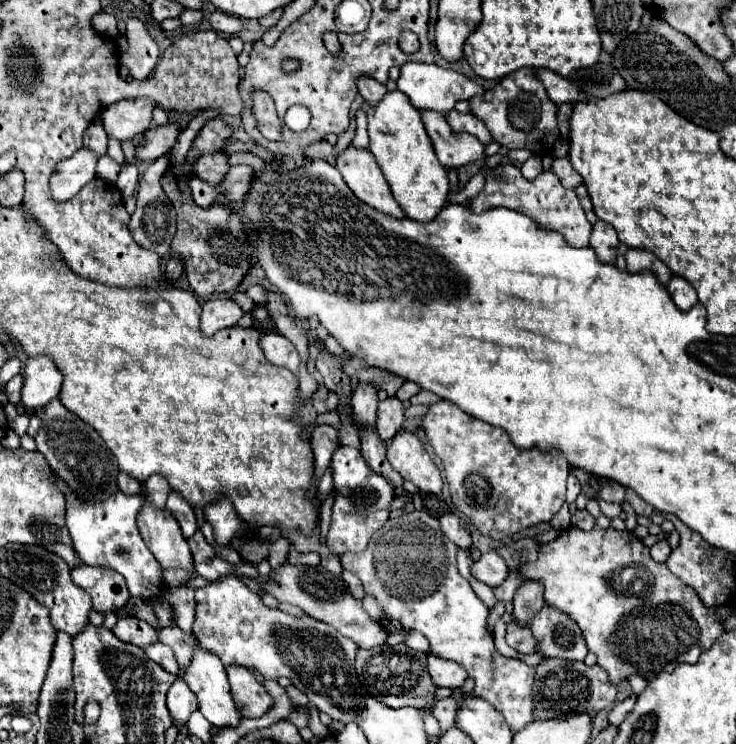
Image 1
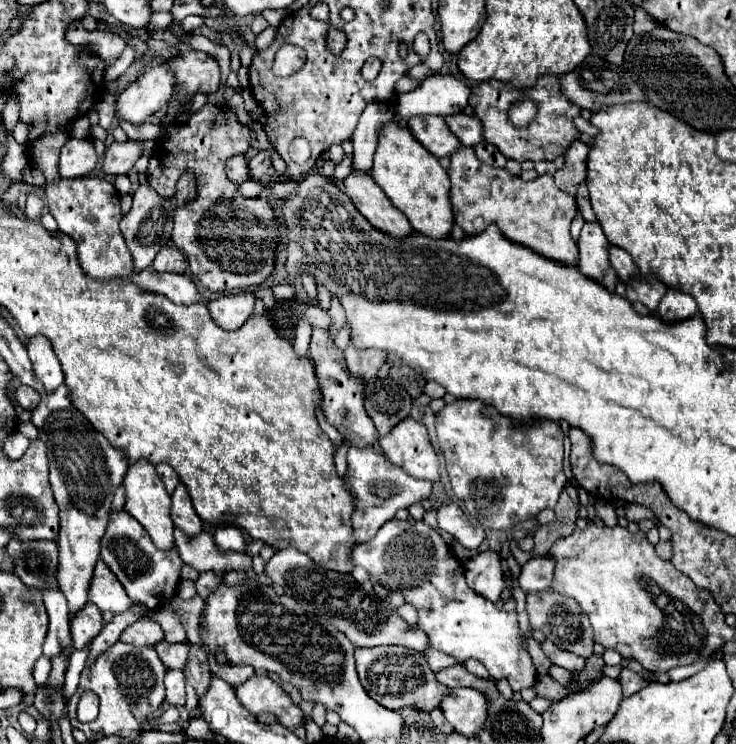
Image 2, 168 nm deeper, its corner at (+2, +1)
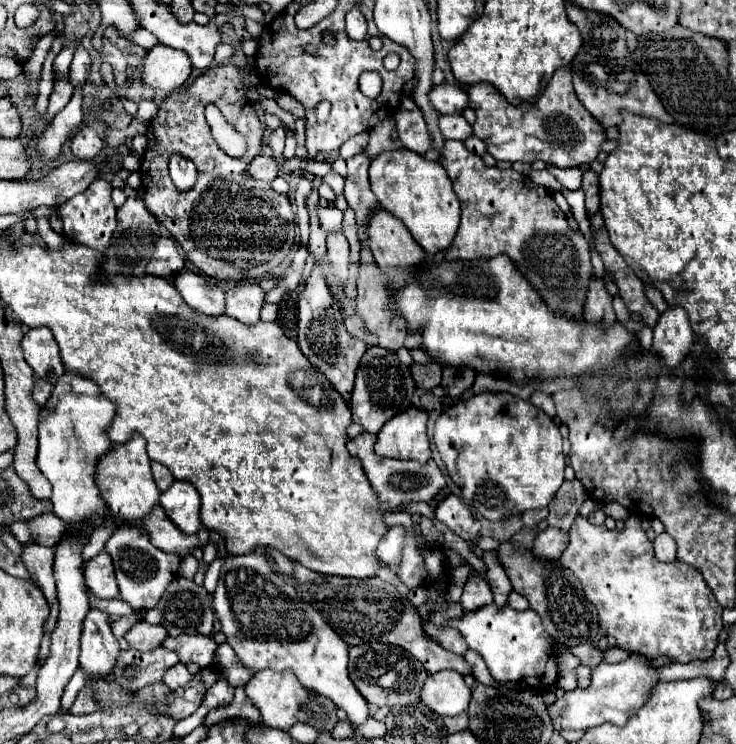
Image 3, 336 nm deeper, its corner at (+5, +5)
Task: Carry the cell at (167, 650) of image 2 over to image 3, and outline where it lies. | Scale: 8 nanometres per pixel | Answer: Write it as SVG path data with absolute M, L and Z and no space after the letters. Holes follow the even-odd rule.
M180 636L166 638L166 648L174 650L180 656L180 662L198 662L200 666L212 666L218 644L212 636Z

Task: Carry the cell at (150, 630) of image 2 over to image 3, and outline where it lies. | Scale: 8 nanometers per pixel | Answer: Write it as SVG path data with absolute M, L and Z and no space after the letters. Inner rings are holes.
M140 620L138 624L134 624L128 632L126 632L126 642L136 648L136 650L154 650L156 646L162 646L162 642L166 640L168 632L164 630L164 626L154 626L154 624L148 624L144 620Z

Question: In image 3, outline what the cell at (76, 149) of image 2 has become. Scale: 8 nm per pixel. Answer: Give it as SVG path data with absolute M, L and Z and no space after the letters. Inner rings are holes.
M82 126L70 138L70 150L72 150L74 158L78 158L78 160L94 160L102 152L102 148L104 148L102 138L98 136L98 132L94 128L88 128L88 126Z

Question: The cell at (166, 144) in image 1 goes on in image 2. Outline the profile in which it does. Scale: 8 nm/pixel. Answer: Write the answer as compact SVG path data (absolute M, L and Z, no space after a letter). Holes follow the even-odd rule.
M127 140L123 144L113 142L105 152L103 170L107 174L115 174L115 176L127 174L141 156L143 156L143 142L139 142L139 140Z

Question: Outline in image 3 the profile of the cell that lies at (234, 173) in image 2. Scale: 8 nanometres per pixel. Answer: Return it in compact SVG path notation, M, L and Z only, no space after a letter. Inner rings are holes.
M258 156L250 162L250 168L248 168L248 174L256 180L266 180L266 182L272 182L274 178L280 176L280 164L274 156Z

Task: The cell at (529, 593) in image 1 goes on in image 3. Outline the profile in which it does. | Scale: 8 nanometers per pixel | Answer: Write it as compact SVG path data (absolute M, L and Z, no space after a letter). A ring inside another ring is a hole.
M548 526L546 530L542 530L542 532L536 536L534 554L540 556L540 558L556 560L556 558L560 558L560 554L564 552L566 546L568 546L568 532L562 530L562 528Z

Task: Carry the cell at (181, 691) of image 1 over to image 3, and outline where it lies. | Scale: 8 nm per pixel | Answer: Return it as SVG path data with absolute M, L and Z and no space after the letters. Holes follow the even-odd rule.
M182 662L174 664L174 666L168 668L168 672L164 674L164 684L166 684L170 690L176 690L176 688L180 688L180 686L186 686L190 680L192 680L192 674L188 672L186 664L182 664Z

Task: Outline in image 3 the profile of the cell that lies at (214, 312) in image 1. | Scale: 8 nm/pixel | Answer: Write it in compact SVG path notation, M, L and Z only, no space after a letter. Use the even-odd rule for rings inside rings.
M238 284L226 290L226 314L242 324L256 324L264 304L264 290L258 284Z

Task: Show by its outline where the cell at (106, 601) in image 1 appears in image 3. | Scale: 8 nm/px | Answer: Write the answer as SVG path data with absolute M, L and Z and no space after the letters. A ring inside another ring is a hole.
M102 550L96 558L92 558L84 568L86 586L90 592L98 598L118 598L118 586L114 576L112 558L108 558L108 552Z

